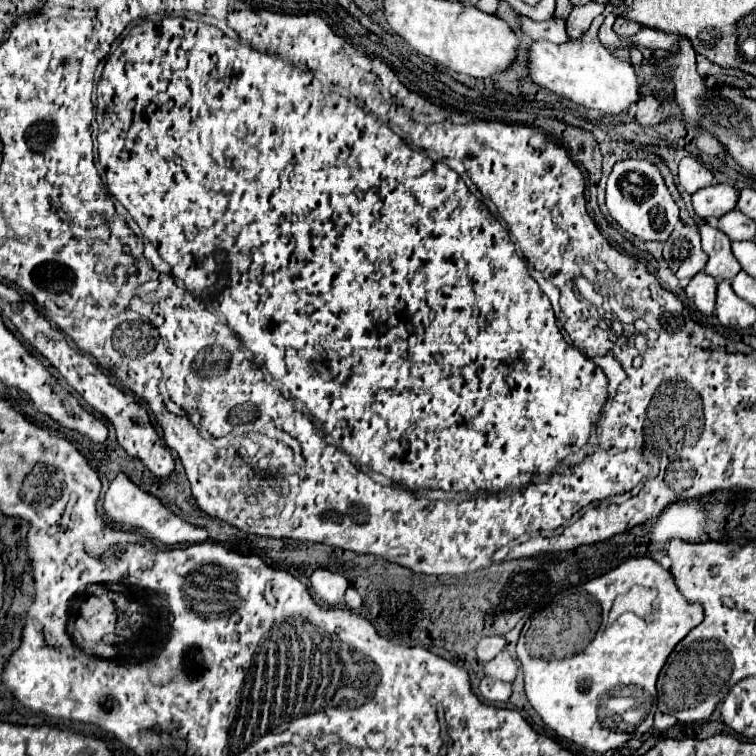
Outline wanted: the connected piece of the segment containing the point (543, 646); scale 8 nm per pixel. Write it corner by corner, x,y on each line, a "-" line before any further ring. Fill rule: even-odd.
651,558
625,560
621,566
609,570
609,574
603,574
601,578
593,578
585,584
563,590
553,606
541,610
533,620
523,626
515,652
523,668
527,700
543,718
543,722
559,736
601,754
611,748
619,748
627,744
635,732
645,734
653,728
653,714
657,708
655,682
659,670
663,668
667,656
677,646
677,642
683,640
691,628
701,624
701,620
701,604
689,604
679,594
669,570
663,570
-
631,586
657,590
657,598
653,600
653,612
647,618
637,618
635,624
607,626
607,614
615,596
629,592

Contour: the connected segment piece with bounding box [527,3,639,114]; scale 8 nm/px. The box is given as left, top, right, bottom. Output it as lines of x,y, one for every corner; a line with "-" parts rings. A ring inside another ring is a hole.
615,5
605,8
585,32
585,36
577,40
569,40
565,44
553,44
547,40
535,40
527,50
527,70
529,80
543,90
549,90
557,96
569,98
579,106
595,108
607,114
625,112
639,98
639,80
629,62
619,60
607,48
597,42
597,30
607,14
613,13

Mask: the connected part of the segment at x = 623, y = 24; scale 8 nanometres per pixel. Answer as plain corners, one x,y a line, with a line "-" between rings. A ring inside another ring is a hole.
617,16
617,20
615,20
615,32
617,34
623,34
623,36
631,36
631,34
637,34
643,26
641,24
637,24
637,22
633,22
633,20
629,20
629,18
625,18
625,16

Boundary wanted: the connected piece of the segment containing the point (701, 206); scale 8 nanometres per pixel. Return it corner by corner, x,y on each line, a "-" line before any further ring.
711,184
693,194
693,210
699,218
721,218
735,208
739,192
729,184

